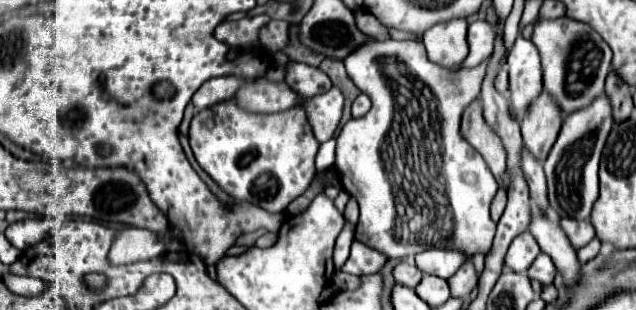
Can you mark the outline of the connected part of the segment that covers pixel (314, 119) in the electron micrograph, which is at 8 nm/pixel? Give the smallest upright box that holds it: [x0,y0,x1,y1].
[305,88,343,142]

